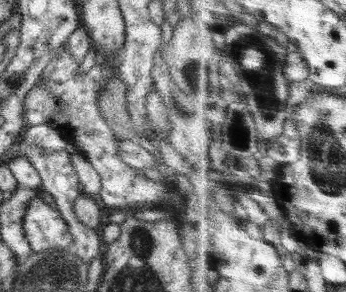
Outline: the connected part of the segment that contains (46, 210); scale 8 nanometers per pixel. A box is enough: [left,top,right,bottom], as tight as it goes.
[23,191,73,252]

